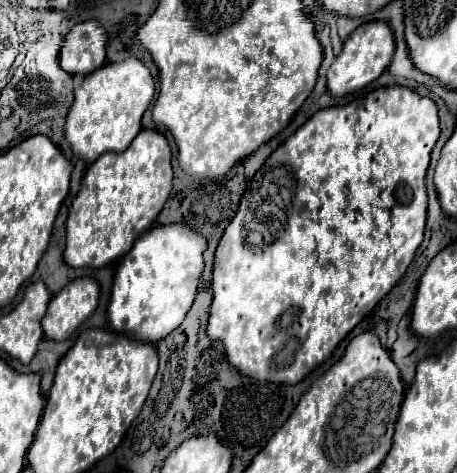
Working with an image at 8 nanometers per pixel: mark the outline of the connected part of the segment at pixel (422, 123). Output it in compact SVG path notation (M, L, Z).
M389 86L377 88L363 98L357 98L345 106L323 108L313 114L293 136L289 136L257 170L257 174L249 180L247 190L241 198L239 210L231 224L227 226L217 252L215 252L215 270L213 270L213 304L209 310L209 326L207 334L213 340L223 342L227 360L247 376L265 382L285 382L297 384L311 368L323 364L331 358L339 342L371 312L379 300L401 280L413 256L423 242L423 228L427 216L427 190L425 190L425 174L429 168L429 154L439 138L439 118L437 106L433 100L415 94L405 86Z

